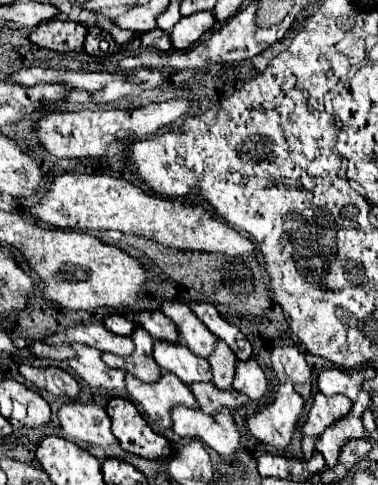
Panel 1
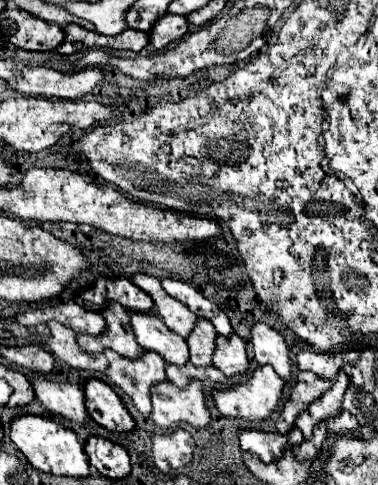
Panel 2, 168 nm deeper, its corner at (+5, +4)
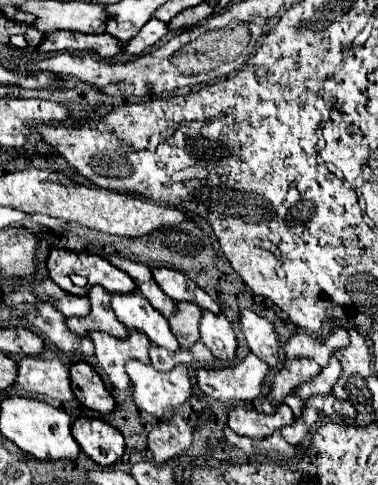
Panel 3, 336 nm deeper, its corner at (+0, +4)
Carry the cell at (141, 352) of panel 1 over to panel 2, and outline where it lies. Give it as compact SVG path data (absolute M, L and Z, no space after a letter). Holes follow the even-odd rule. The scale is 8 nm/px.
M106 300L102 308L102 316L106 320L104 332L100 336L88 336L88 334L76 334L78 344L84 352L104 352L106 348L118 352L126 358L140 358L142 348L136 344L136 336L130 328L130 314L122 304L116 304L112 300Z

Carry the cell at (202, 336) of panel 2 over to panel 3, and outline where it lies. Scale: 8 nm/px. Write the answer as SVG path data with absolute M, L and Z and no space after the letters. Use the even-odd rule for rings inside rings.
M177 302L177 316L169 320L169 326L183 350L191 350L191 346L201 340L199 322L201 322L201 308L197 304Z

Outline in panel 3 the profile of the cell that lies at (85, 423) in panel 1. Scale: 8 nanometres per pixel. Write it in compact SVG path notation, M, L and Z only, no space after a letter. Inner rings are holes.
M39 356L21 358L17 384L33 396L57 398L63 404L75 400L69 370L59 358L39 358Z

